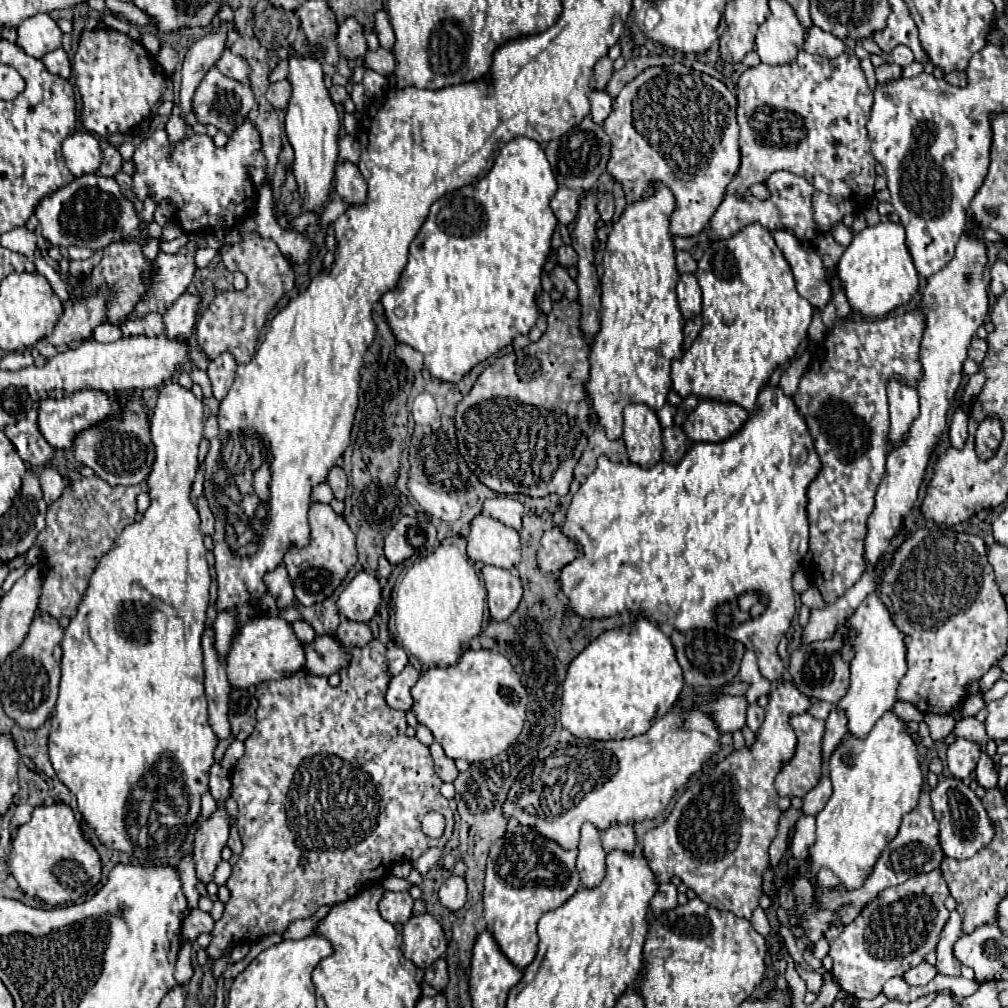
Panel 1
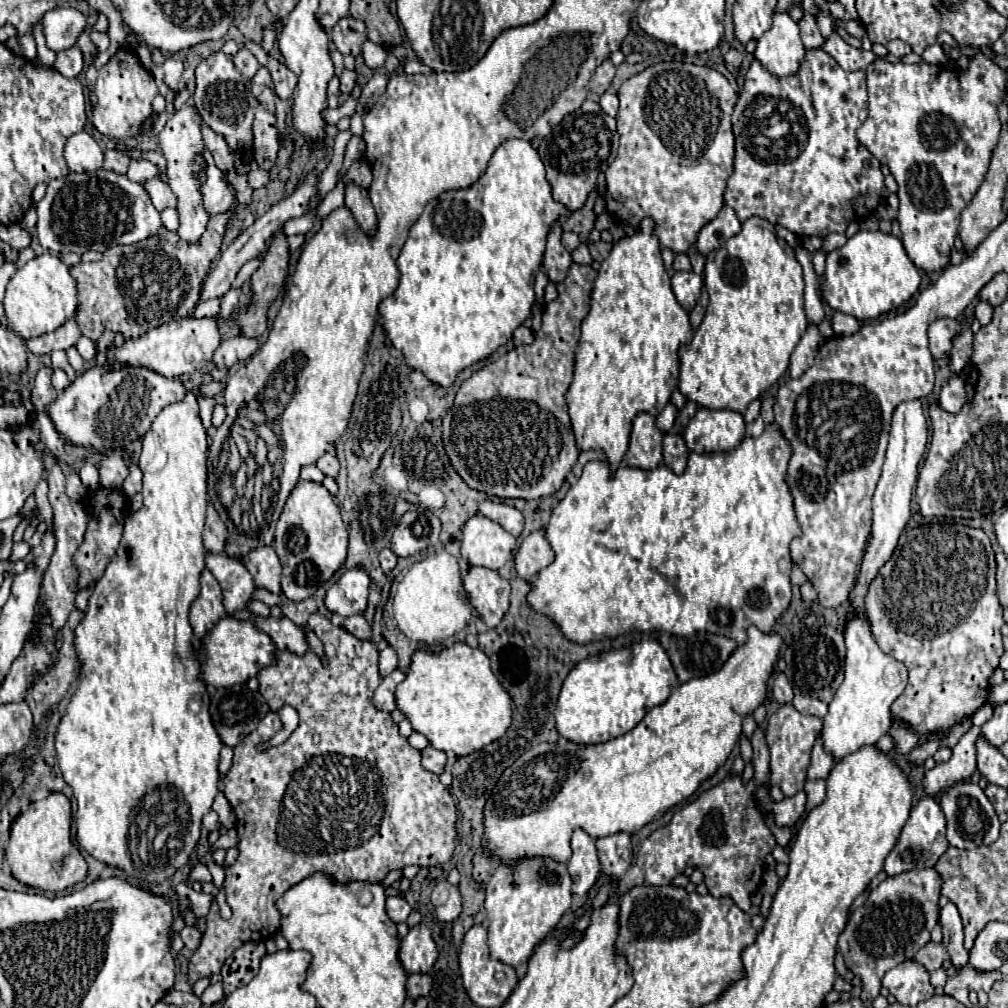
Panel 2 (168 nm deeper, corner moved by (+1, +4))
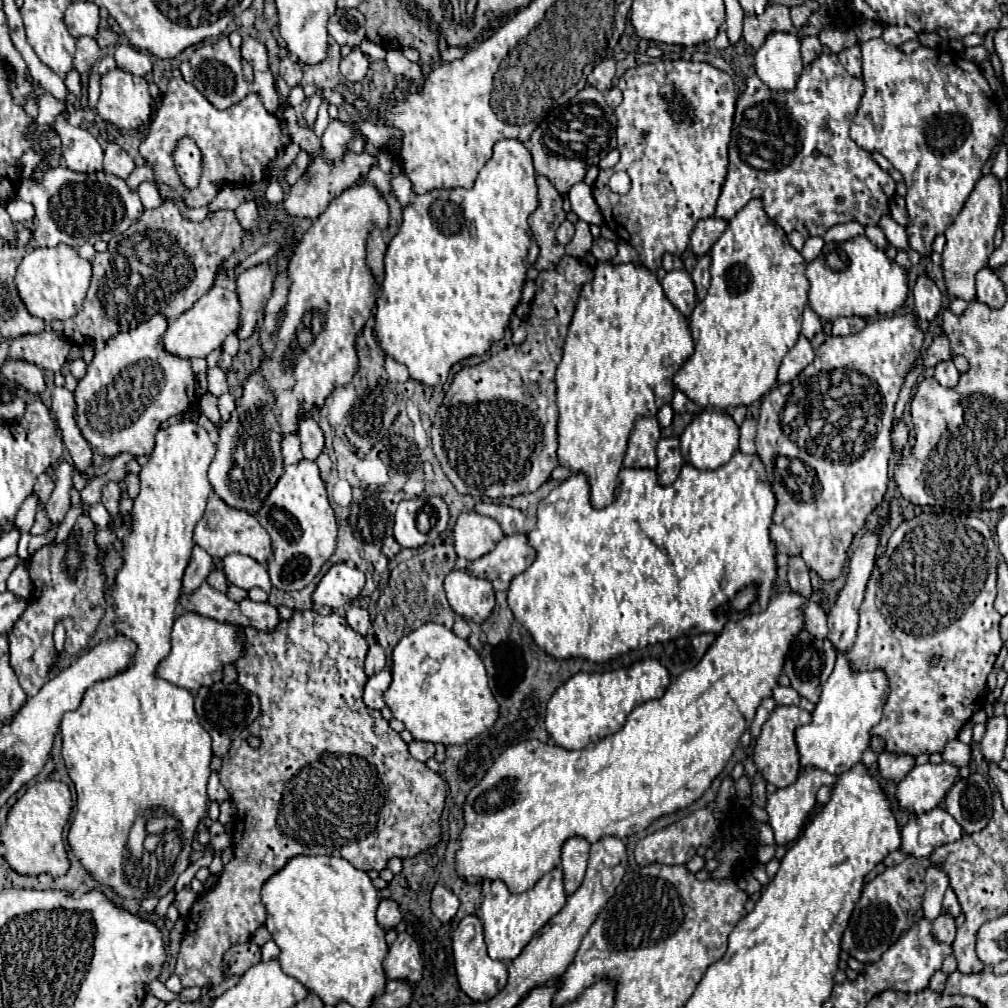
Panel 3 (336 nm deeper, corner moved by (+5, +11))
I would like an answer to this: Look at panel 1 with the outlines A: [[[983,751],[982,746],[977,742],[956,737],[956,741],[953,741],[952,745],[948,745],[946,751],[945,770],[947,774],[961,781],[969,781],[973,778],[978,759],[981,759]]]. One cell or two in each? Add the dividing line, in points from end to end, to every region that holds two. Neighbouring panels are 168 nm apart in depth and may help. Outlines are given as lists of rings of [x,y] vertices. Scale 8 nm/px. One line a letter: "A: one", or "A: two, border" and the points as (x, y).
A: one

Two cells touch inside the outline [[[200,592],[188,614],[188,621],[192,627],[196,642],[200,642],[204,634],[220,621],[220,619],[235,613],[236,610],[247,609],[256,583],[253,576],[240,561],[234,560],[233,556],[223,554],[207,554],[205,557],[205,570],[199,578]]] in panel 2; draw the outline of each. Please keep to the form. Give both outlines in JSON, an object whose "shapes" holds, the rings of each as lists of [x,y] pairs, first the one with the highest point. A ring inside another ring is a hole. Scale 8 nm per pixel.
{"shapes":[[[[207,554],[205,568],[209,568],[220,583],[228,616],[236,610],[247,609],[252,593],[256,590],[256,583],[240,561],[229,555]]],[[[209,568],[202,571],[199,578],[200,592],[192,605],[188,614],[188,621],[192,627],[196,642],[200,642],[204,634],[220,621],[227,617],[227,610],[223,604],[223,595],[220,583],[212,575]]]]}

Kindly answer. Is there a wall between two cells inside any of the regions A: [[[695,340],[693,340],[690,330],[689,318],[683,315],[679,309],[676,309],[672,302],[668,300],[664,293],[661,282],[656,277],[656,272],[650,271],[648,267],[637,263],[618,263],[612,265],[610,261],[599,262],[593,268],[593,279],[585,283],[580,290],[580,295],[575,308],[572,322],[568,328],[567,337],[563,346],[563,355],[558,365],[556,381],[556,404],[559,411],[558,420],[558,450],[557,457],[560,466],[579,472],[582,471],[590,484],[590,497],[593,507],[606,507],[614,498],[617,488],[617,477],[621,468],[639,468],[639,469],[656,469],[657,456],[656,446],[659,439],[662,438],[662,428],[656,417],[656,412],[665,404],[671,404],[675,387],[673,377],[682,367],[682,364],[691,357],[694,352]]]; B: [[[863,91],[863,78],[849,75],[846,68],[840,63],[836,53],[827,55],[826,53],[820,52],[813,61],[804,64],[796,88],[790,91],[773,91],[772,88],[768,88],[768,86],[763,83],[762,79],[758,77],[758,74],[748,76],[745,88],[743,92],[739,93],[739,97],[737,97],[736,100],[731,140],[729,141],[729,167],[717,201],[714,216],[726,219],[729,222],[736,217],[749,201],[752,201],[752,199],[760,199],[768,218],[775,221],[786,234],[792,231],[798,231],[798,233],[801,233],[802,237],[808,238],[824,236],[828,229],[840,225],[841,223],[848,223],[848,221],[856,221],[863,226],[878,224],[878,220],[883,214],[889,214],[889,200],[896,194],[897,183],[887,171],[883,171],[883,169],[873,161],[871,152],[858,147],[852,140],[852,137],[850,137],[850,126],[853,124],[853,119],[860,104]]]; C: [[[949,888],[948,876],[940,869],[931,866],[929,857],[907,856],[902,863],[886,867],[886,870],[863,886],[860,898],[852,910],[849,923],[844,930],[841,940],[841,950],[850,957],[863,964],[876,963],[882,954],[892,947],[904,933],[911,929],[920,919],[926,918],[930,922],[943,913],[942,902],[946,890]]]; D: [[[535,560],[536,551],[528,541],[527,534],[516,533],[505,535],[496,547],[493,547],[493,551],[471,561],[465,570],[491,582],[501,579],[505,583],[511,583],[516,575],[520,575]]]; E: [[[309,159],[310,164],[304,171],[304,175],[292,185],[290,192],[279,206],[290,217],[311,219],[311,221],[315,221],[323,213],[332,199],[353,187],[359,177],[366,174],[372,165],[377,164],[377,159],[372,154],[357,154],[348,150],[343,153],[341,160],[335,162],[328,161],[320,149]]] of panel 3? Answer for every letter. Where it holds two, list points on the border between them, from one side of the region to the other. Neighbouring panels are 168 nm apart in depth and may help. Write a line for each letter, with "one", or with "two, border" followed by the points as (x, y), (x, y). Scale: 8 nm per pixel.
A: two, border (655, 416), (639, 415), (635, 419), (626, 442), (626, 450), (622, 459), (623, 467)
B: one
C: two, border (931, 866), (927, 869), (924, 877), (925, 890), (922, 902), (924, 917)
D: one
E: one

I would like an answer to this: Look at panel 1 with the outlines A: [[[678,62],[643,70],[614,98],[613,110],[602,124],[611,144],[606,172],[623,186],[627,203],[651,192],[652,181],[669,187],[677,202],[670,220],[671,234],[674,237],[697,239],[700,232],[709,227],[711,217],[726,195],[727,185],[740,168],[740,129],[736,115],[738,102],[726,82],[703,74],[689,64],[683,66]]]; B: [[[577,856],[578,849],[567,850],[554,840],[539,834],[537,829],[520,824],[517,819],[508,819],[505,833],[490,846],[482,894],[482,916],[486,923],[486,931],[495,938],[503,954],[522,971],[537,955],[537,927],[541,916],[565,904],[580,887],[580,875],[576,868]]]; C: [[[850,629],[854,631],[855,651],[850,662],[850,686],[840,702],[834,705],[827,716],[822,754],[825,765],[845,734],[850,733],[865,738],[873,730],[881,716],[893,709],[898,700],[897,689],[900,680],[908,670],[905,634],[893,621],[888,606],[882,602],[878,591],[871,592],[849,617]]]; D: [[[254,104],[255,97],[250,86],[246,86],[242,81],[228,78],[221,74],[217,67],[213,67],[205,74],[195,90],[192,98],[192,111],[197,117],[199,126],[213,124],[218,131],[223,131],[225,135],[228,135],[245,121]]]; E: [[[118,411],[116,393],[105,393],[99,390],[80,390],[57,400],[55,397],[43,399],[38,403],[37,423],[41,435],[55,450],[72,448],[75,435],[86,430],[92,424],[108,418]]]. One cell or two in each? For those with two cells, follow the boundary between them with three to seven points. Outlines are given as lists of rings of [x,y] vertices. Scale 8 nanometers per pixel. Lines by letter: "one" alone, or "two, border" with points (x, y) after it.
A: one
B: one
C: two, border (835, 705), (844, 711), (848, 732)
D: one
E: one

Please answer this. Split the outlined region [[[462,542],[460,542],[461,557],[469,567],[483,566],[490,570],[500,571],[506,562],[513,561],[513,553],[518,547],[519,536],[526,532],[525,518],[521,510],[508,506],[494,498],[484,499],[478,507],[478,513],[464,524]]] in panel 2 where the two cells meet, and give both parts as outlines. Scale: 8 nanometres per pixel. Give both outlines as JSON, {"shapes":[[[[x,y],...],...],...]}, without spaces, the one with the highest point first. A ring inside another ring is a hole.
{"shapes":[[[[494,498],[484,499],[478,507],[478,513],[486,518],[498,522],[506,532],[519,540],[519,536],[526,532],[525,518],[521,510],[508,506]]],[[[477,513],[461,529],[464,534],[460,542],[461,557],[469,567],[483,566],[500,571],[500,566],[512,563],[519,540],[498,522]]]]}

